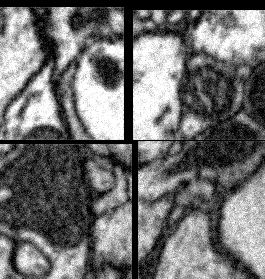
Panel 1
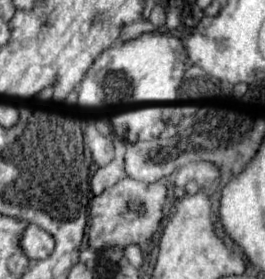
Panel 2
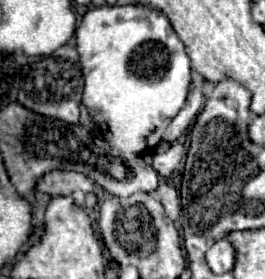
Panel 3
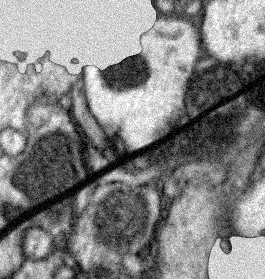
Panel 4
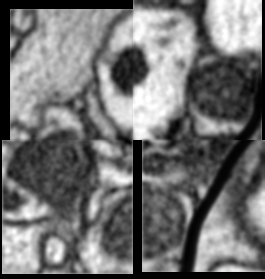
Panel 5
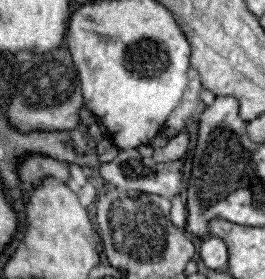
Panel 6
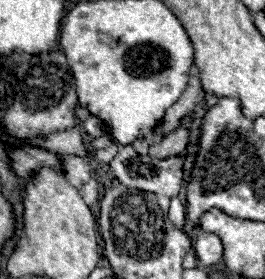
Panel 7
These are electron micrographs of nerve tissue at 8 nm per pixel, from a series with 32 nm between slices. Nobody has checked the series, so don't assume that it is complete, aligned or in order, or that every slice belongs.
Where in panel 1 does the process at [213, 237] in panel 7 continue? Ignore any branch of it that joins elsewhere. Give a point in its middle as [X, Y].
[28, 261]

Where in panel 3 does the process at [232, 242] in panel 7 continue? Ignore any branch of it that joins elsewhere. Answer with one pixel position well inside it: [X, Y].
[258, 269]

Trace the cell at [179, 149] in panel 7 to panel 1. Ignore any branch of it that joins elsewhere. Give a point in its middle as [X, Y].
[102, 182]

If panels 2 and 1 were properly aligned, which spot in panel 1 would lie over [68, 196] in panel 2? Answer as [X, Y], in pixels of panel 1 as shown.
[67, 219]

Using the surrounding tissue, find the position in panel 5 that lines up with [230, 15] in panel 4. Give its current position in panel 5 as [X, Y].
[238, 9]

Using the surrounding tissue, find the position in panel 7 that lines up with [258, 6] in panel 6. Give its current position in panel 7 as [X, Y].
[255, 5]

